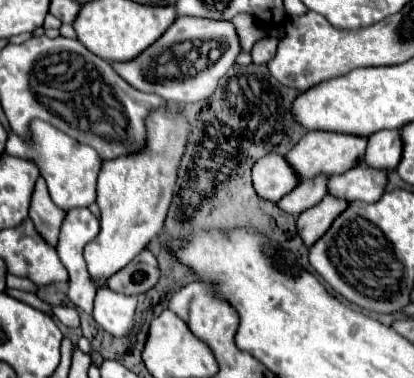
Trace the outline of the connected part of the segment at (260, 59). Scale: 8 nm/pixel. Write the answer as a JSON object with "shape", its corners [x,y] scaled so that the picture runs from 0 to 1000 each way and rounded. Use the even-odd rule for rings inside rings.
{"shape":[[[674,69],[674,74],[679,74],[679,95],[640,95],[640,101],[630,101],[630,106],[611,122],[611,132],[606,132],[611,169],[645,169],[645,164],[664,148],[669,116],[674,116],[674,106],[688,95],[688,74],[684,74],[684,69]]]}

